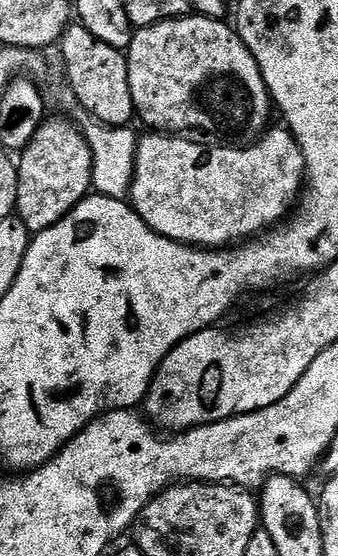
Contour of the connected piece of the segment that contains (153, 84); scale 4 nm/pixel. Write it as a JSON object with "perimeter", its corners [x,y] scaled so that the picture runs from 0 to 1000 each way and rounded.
{"perimeter":[[[547,29],[541,32],[500,32],[491,40],[459,40],[450,47],[435,47],[417,54],[402,54],[391,63],[391,77],[379,81],[373,103],[379,108],[379,135],[385,137],[385,165],[402,189],[408,212],[462,237],[568,237],[556,234],[639,234],[654,227],[675,241],[689,241],[698,252],[757,252],[781,241],[796,225],[793,203],[808,203],[811,185],[805,171],[787,158],[787,144],[763,122],[763,108],[728,86],[728,79],[698,59],[683,45],[672,47],[672,38],[645,32],[595,32],[589,29]]]}

